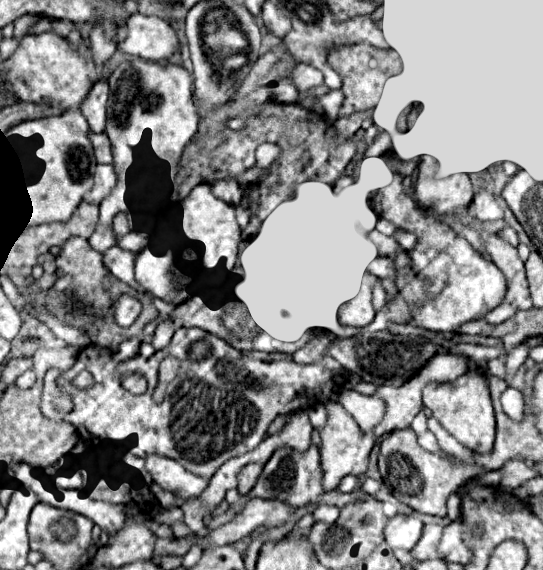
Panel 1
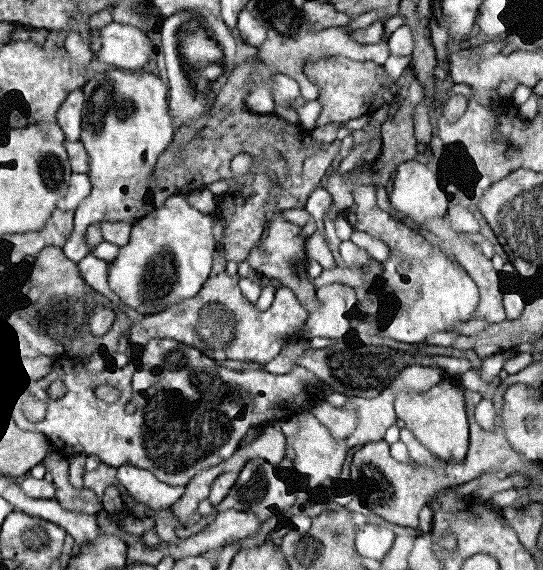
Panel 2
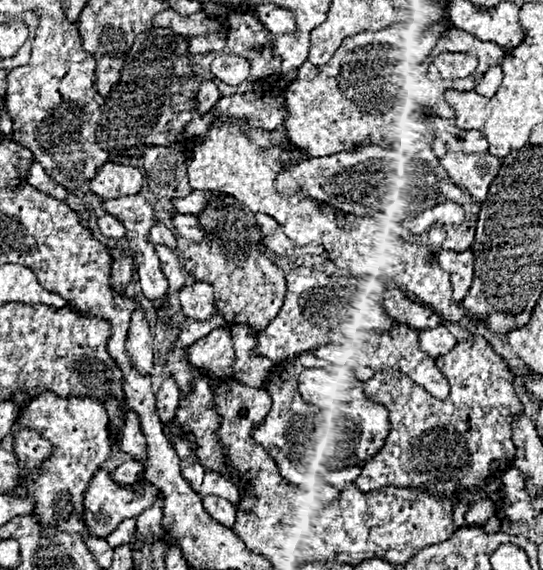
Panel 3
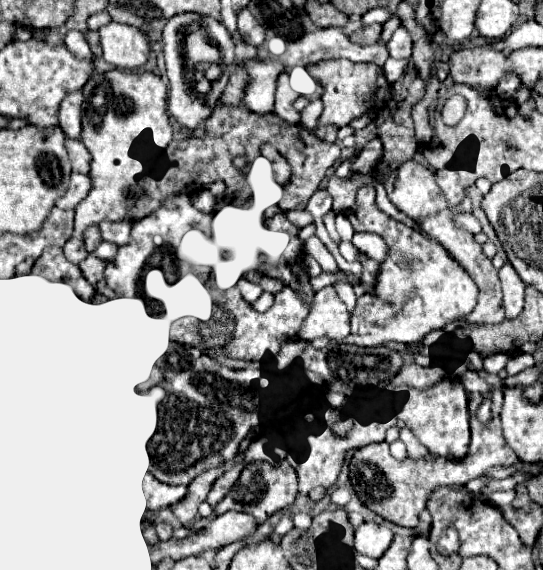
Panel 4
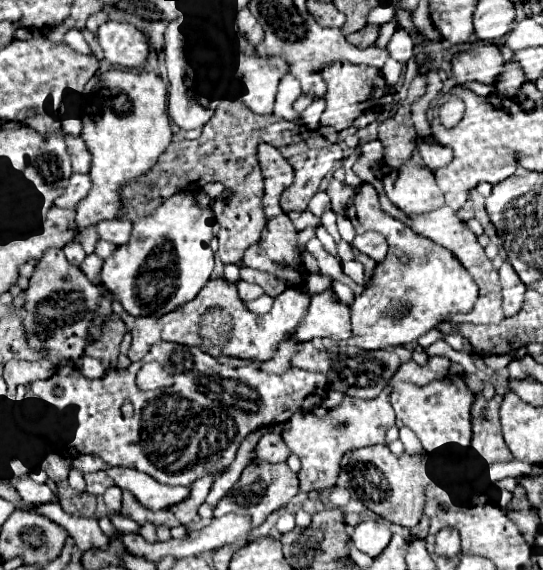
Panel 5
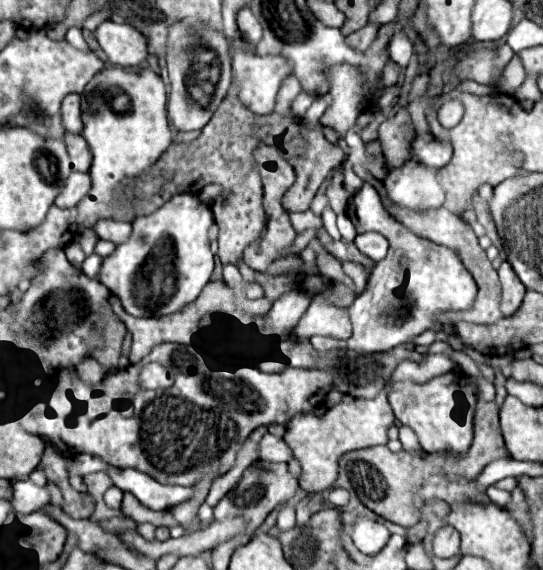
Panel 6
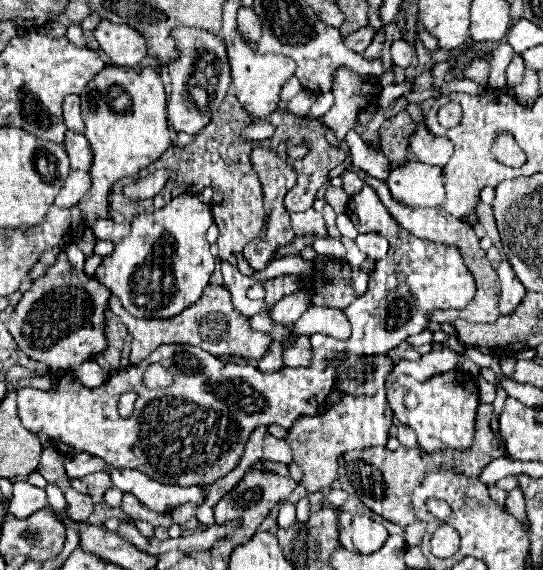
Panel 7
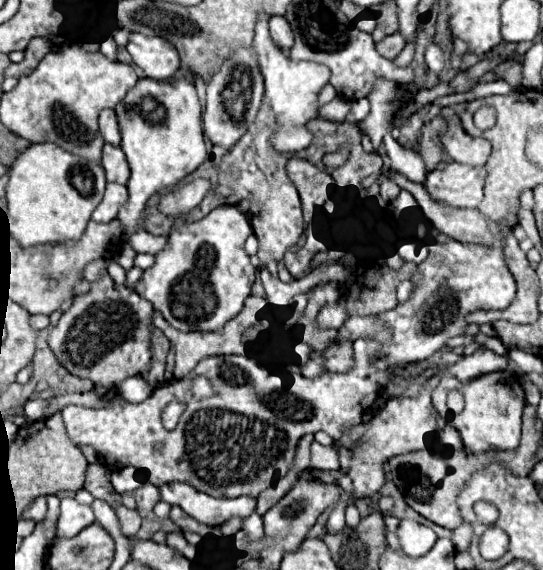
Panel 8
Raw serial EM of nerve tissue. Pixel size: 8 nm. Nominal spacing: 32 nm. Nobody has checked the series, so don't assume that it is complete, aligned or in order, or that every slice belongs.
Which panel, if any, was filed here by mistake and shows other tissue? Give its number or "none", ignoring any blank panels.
3

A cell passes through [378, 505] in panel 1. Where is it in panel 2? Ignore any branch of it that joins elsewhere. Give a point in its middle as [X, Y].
[327, 557]

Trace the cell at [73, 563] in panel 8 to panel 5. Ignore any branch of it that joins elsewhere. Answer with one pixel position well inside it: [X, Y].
[31, 537]

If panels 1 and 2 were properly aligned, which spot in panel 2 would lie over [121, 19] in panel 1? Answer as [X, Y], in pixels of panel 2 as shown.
[97, 28]

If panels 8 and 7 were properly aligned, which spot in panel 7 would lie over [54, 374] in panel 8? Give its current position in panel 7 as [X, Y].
[10, 358]

